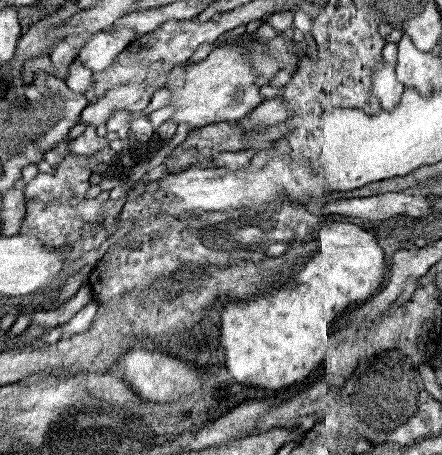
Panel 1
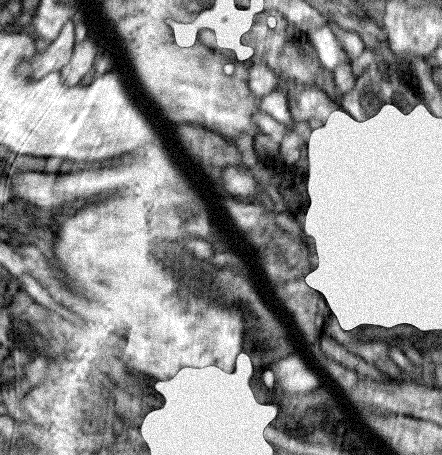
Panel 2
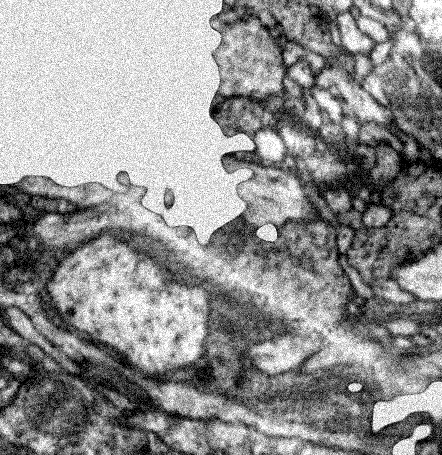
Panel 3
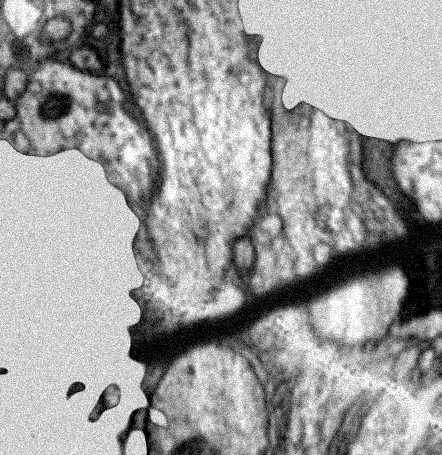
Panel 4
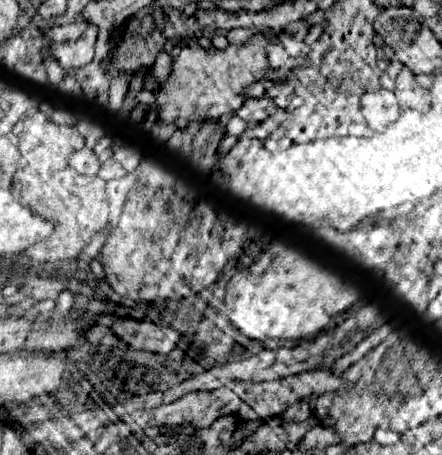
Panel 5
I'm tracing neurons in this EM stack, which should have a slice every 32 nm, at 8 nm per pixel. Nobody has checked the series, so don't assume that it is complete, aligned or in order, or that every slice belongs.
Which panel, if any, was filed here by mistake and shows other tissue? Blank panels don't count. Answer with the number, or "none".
4

